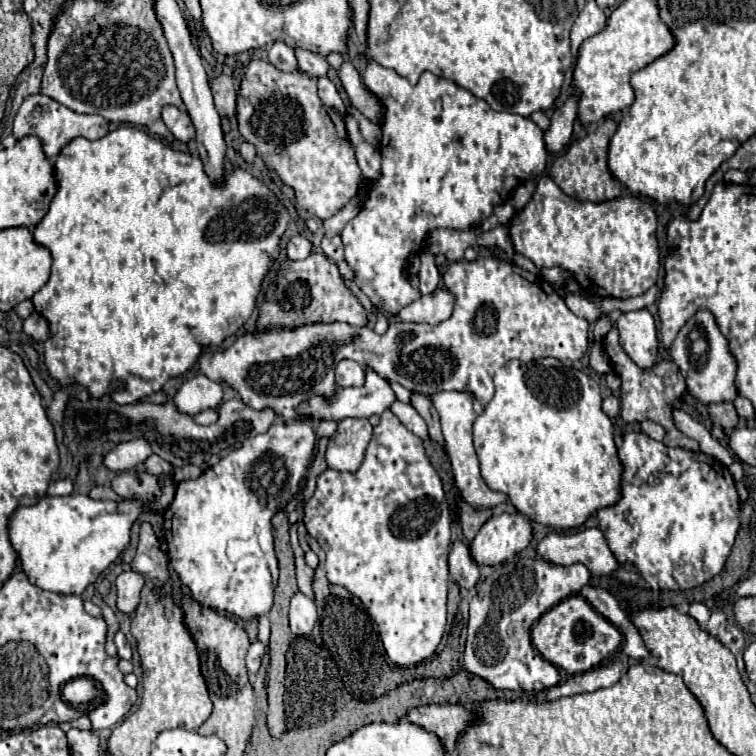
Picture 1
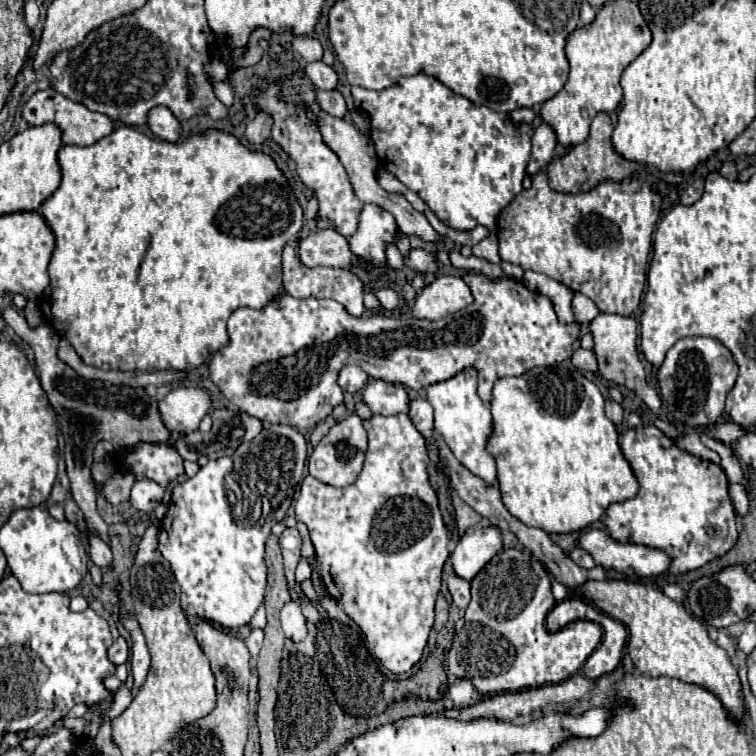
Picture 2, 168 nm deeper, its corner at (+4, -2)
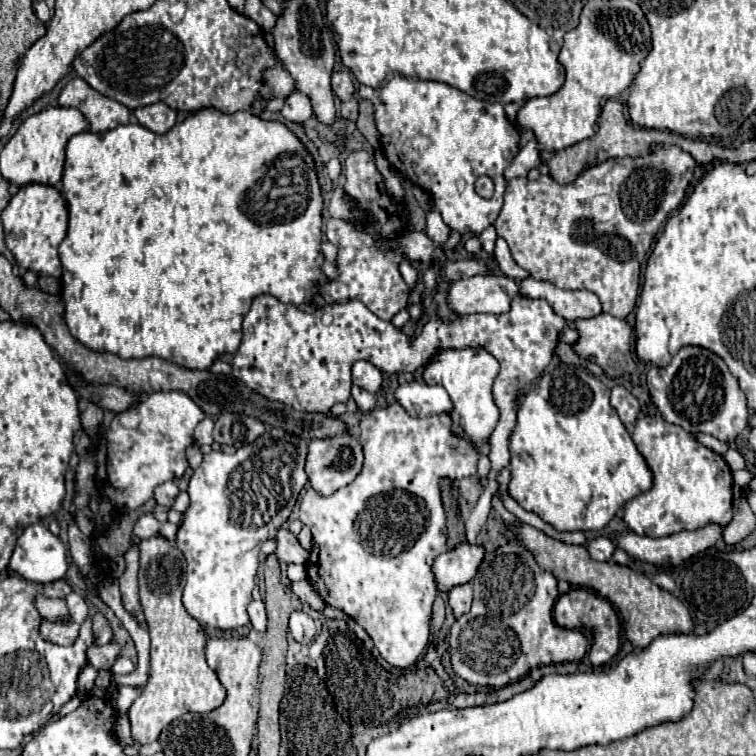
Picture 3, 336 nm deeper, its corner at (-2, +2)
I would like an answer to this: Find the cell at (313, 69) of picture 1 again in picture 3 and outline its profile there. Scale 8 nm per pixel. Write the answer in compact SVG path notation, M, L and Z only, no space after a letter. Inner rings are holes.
M334 72L332 74L332 90L334 94L344 102L346 98L352 98L356 88L352 82L352 76L348 72Z

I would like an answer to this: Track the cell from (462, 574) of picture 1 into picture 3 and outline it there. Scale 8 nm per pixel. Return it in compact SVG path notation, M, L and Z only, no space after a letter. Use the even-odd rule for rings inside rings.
M462 584L462 586L452 588L448 592L448 604L450 604L452 614L456 618L466 614L470 610L470 604L472 604L472 586L470 584Z

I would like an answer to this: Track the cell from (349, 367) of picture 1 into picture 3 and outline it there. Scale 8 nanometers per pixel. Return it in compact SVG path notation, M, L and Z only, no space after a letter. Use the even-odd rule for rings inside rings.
M358 360L354 366L352 366L352 382L372 394L376 394L382 386L382 372L366 362L366 360Z

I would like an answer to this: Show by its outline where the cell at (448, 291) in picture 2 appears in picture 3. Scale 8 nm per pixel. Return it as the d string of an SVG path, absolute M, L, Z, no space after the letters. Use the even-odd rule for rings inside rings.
M492 274L452 282L448 302L458 314L502 314L510 310L510 302L516 296L520 296L516 280L504 274Z

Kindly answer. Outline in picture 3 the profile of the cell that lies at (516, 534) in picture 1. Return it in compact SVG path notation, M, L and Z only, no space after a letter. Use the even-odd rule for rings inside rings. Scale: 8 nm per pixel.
M460 544L454 550L448 550L440 554L434 560L434 580L438 582L440 592L450 592L454 586L466 584L474 578L480 562L484 558L484 548L482 546L470 546L470 544Z

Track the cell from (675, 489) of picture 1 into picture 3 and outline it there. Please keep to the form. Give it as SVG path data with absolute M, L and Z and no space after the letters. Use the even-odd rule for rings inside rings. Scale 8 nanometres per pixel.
M660 414L638 418L634 424L632 440L654 474L654 486L652 490L632 498L624 506L624 522L628 524L628 528L632 528L636 534L658 538L676 534L680 530L696 530L710 522L726 526L732 520L732 472L720 454L706 448L680 426L668 424Z

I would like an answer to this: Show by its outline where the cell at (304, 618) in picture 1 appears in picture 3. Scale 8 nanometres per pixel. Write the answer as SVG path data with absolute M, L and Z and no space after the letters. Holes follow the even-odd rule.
M296 610L290 614L290 632L296 642L310 644L310 642L314 642L318 628L316 628L316 622L306 612Z

